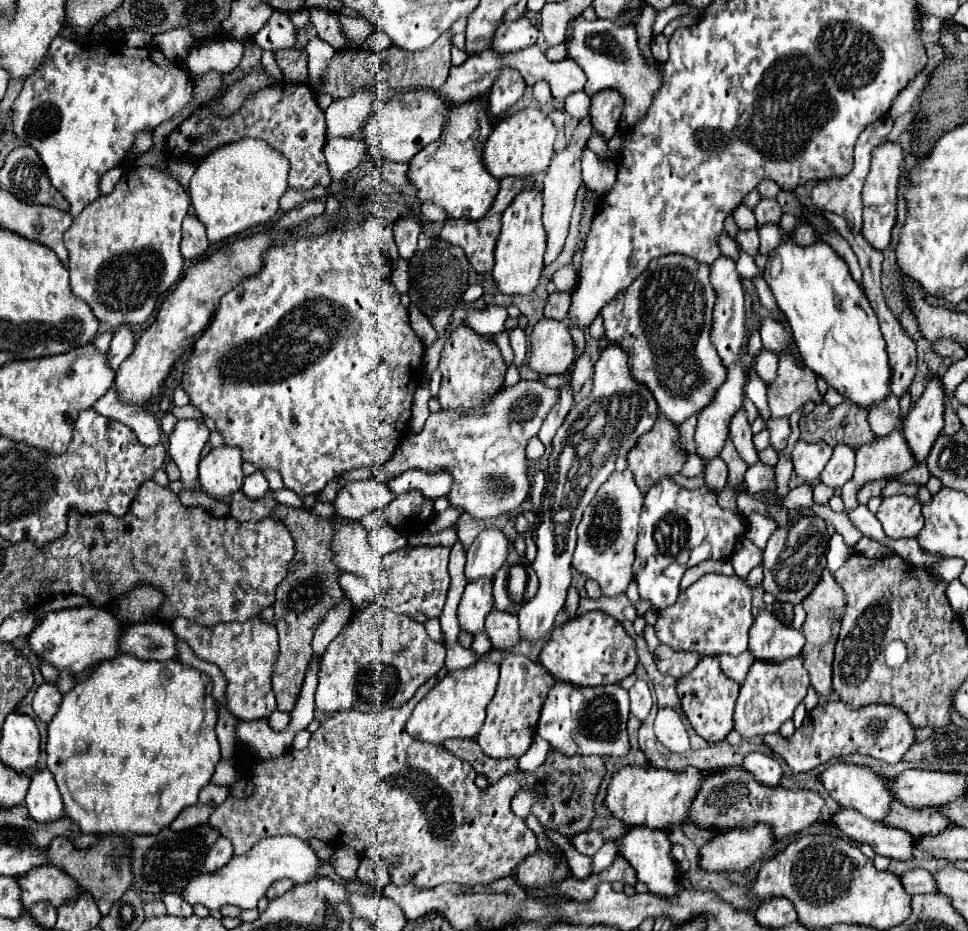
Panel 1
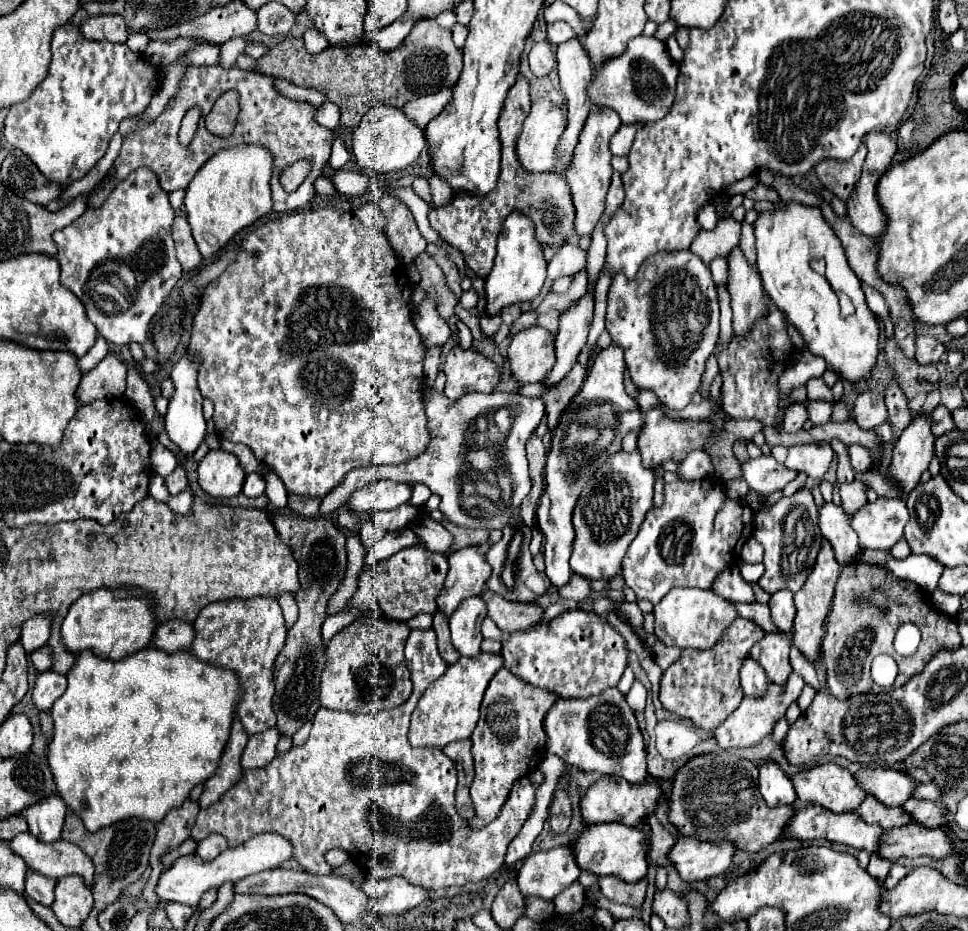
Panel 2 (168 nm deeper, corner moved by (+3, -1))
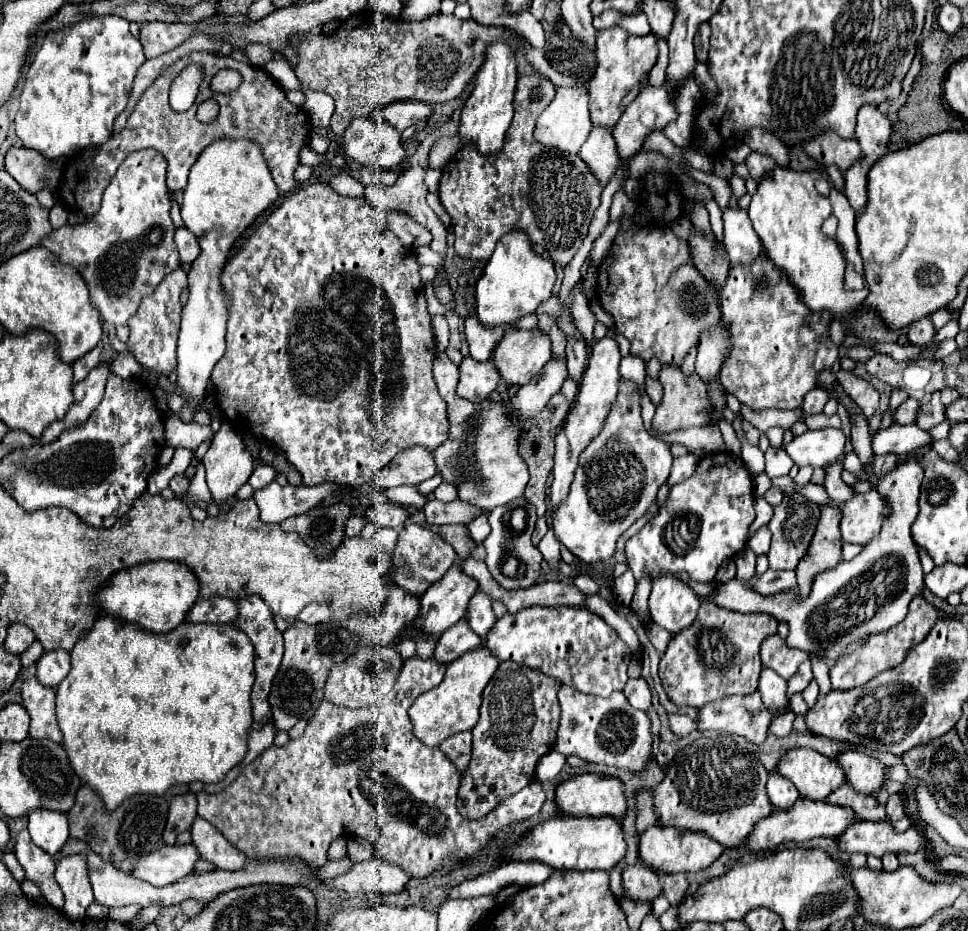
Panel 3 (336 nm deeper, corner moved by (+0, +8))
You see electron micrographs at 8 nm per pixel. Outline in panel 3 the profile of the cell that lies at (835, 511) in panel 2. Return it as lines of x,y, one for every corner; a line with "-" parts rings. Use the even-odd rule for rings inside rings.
809,483
809,485
805,485
805,487
795,485
795,489
783,491
783,495
793,495
793,493
803,495
805,499
809,499
809,501
813,501
813,503
817,503
817,505
827,505
827,503
831,503
831,499
829,499
827,491
823,489
823,485
815,485
815,483

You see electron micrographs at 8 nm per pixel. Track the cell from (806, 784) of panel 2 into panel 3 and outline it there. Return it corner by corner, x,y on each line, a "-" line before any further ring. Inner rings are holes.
789,749
773,771
787,777
803,799
825,799
845,783
839,763
813,749

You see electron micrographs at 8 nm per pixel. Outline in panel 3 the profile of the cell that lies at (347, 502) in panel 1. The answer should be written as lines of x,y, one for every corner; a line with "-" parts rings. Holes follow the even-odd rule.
415,445
403,451
403,455
395,457
387,467
383,467
373,483
383,489
393,489
399,485
419,485
435,473
437,465
433,459
433,451

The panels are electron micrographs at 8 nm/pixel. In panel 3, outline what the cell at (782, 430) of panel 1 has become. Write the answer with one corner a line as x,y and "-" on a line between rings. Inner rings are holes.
815,387
805,395
801,409
805,413
823,413
823,407
825,407
827,401
829,401
829,393
821,387

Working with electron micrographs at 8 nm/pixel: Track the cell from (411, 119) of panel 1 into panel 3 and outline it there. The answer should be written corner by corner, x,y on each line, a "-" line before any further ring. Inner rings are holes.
359,117
349,123
343,135
343,151
349,159
383,171
397,167
405,159
399,131
391,125
379,125
371,117

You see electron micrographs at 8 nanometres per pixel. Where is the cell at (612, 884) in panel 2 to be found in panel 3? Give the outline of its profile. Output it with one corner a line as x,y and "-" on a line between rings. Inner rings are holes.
633,865
623,869
623,885
627,893
637,901
651,903
655,897
663,893
663,887
659,883
659,877
653,869
645,865

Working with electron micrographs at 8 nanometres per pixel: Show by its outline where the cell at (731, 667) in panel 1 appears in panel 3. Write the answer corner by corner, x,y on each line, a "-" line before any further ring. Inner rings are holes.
763,669
763,675
759,679
759,689
757,689
763,697
763,703
767,705
767,709
773,715
783,715
785,711
789,711
789,697
787,697
787,681
783,677
779,677
775,671
771,669

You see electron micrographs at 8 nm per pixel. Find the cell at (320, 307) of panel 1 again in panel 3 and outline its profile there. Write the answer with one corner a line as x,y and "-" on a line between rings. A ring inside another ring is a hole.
327,183
307,185
285,197
285,201
265,219
265,223
255,229
255,233
225,265
221,281
233,305
227,321
227,351
211,373
219,395
219,407
233,425
245,425
257,437
263,437
271,445
279,447
287,461
301,473
305,485
367,485
401,451
415,445
437,449
449,437
447,405
439,397
437,383
433,379
433,361
437,351
431,333
431,315
427,311
425,291
419,277
419,265
415,255
389,231
385,211
371,207
371,203
363,197
343,197

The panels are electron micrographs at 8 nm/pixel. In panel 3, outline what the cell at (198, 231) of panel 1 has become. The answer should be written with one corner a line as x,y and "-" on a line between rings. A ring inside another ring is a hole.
179,227
175,233
175,243
179,249
181,263
193,263
195,257
199,257
199,243
195,235
187,227

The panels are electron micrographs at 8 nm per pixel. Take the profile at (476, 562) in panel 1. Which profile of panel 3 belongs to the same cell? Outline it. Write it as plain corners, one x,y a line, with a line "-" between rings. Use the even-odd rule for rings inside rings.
453,565
451,571
447,571
447,575
443,575
443,579
439,579
425,591
425,595
421,597
419,615
413,619
413,623
409,627
421,629
425,637
439,637
445,629
455,625
465,615
467,603
469,603
471,595
477,591
477,587
479,587
479,583
475,583
475,579
467,579
463,575
463,571
459,571
459,565

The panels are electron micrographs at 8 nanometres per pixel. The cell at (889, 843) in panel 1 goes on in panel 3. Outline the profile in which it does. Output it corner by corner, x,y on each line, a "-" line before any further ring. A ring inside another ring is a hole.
799,799
799,803
795,803
795,807
791,807
791,811
773,811
769,817
759,819
753,827
753,831
747,835
743,847
751,853
759,853
765,849
773,849
781,843
801,843
801,841
809,841
815,837
837,837
841,835
841,831
847,829
847,825
853,821
853,813
845,807
837,807
837,805
829,805
825,801
807,801
807,799

